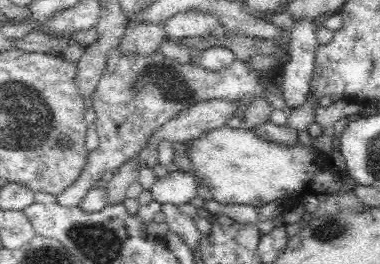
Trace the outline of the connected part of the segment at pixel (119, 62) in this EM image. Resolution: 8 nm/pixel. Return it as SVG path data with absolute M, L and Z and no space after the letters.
M117 46L111 48L106 56L107 67L91 95L99 145L90 151L79 179L57 195L56 202L63 207L77 206L104 172L118 169L125 161L136 157L145 148L151 135L186 106L209 99L227 99L239 102L239 109L244 111L249 95L256 95L260 91L261 75L253 72L245 60L233 61L225 69L211 71L202 69L198 64L178 63L159 51L150 56L123 54Z

